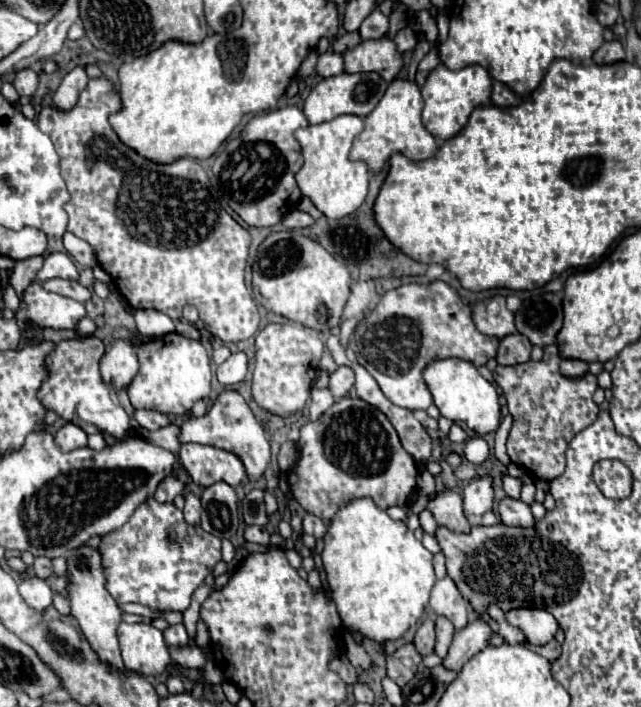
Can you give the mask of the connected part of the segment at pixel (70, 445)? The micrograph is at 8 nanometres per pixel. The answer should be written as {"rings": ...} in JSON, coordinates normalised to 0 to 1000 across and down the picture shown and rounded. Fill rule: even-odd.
{"rings":[[[101,600],[98,605],[92,605],[86,614],[86,622],[98,639],[111,639],[117,634],[136,631],[136,614],[117,600]]]}

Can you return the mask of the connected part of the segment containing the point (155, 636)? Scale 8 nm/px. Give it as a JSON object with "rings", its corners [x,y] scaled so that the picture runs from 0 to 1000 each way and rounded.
{"rings":[[[189,880],[183,888],[192,939],[223,956],[245,956],[264,939],[267,928],[254,908],[254,894],[236,883]]]}

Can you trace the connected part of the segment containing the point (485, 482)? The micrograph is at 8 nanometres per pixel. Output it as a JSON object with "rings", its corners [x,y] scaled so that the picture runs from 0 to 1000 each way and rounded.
{"rings":[[[747,673],[741,679],[735,679],[725,687],[722,696],[722,716],[725,716],[725,727],[744,727],[754,730],[757,724],[763,724],[769,719],[769,676],[766,673]]]}

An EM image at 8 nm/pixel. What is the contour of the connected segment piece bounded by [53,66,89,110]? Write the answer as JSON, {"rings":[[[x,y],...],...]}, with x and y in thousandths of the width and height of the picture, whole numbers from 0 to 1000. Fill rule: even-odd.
{"rings":[[[117,93],[95,116],[95,122],[89,124],[86,136],[83,136],[83,150],[101,156],[101,153],[114,153],[114,147],[120,147],[120,139],[126,133],[126,127],[133,124],[133,119],[139,116],[133,93]]]}

